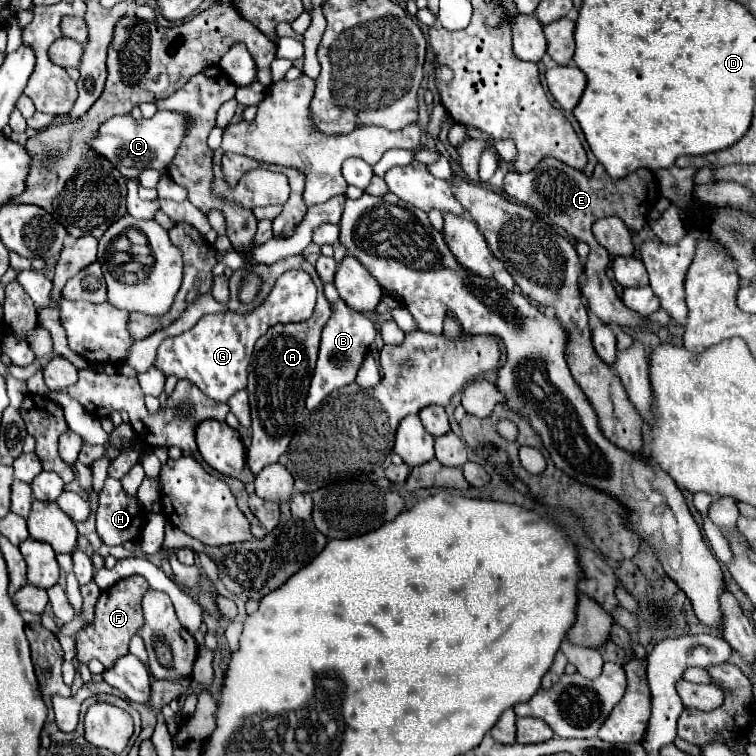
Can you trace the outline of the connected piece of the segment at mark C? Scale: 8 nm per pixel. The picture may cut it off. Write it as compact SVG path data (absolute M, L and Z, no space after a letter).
M163 110L163 112L157 112L149 120L145 120L145 118L135 120L129 114L113 116L101 124L95 138L89 140L89 146L99 156L103 156L111 164L115 164L117 170L125 178L137 178L139 172L143 172L145 168L157 168L161 172L167 170L167 166L171 164L171 160L175 156L177 146L183 140L185 128L187 128L187 116L177 114L177 112Z

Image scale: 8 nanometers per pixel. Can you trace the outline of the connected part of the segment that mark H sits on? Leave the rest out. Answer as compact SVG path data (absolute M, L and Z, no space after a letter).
M107 478L105 488L99 494L97 508L97 532L99 538L113 546L125 540L137 540L143 526L143 508L137 500L125 496L121 482Z

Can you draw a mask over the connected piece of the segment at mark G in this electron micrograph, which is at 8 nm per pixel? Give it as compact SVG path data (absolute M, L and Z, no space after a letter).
M303 270L285 272L265 304L255 308L253 312L239 316L233 312L227 314L207 314L203 316L191 330L165 338L157 350L157 368L163 370L165 376L175 374L177 378L185 378L193 382L201 392L217 402L227 402L237 390L247 386L247 366L253 354L255 342L273 326L273 324L297 323L307 320L315 308L315 284Z

